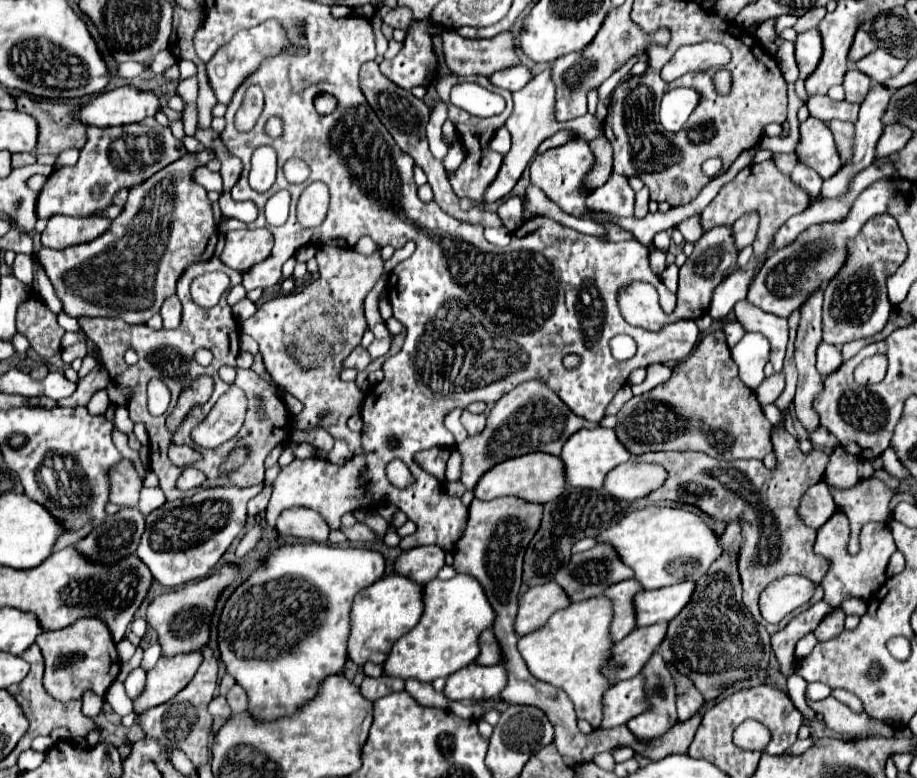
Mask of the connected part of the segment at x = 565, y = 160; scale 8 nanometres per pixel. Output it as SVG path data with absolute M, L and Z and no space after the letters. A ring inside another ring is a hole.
M572 138L570 142L546 150L544 154L536 156L530 164L530 180L550 198L554 200L564 212L582 218L584 214L588 214L590 210L586 208L586 198L590 194L590 190L586 190L584 186L584 178L586 174L590 174L590 170L594 168L594 154L588 146L588 142Z

